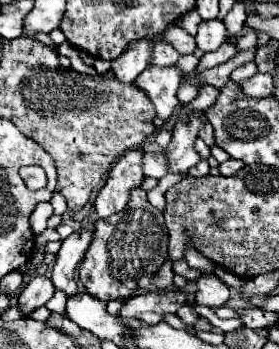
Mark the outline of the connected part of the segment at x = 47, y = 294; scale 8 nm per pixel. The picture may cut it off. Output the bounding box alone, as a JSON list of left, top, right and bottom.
[17,276,55,318]

